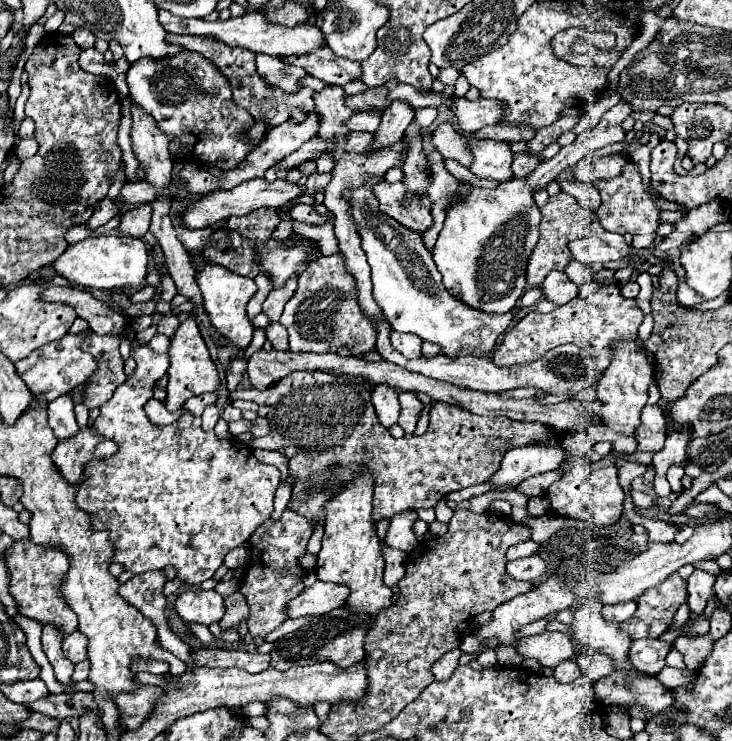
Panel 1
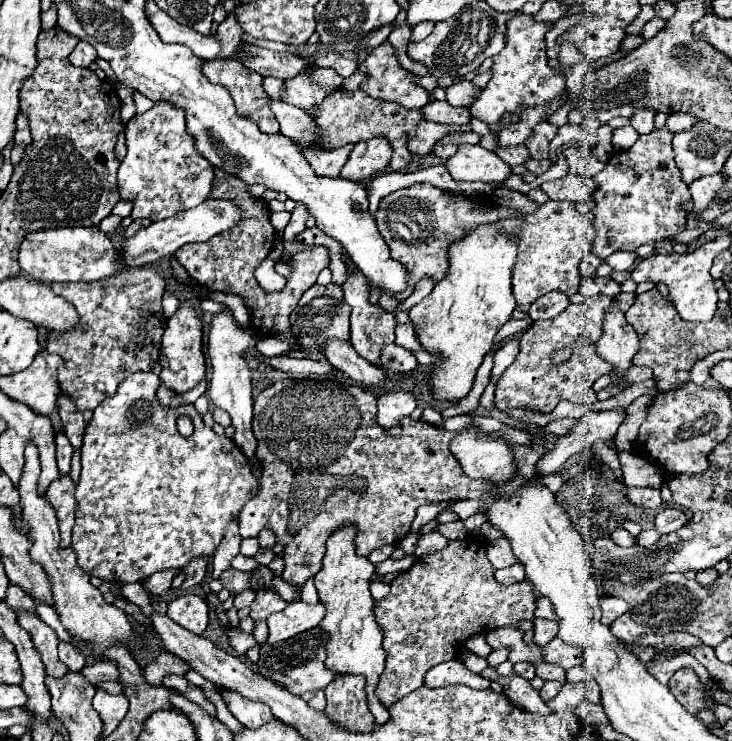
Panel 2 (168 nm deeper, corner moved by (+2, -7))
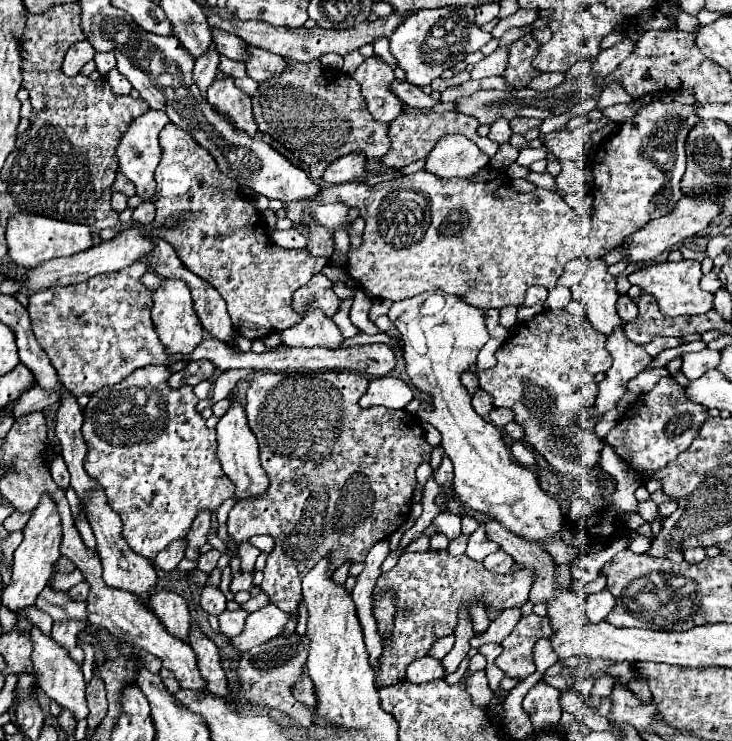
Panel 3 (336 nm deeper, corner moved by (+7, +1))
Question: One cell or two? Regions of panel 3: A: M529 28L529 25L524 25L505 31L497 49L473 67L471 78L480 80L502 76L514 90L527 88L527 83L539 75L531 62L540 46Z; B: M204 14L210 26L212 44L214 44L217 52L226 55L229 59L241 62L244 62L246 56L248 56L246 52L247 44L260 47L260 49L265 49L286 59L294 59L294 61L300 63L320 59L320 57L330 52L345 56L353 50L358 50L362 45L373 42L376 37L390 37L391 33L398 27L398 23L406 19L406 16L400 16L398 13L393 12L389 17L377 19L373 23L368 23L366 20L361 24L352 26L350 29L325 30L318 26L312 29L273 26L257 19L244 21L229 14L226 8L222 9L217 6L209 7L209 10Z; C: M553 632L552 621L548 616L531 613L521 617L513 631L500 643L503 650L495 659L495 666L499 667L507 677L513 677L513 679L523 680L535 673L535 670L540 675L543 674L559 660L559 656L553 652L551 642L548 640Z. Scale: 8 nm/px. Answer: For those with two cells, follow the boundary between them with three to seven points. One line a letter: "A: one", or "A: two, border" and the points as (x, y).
A: two, border (530, 33), (521, 36), (509, 48), (506, 67), (502, 76)
B: two, border (210, 28), (215, 26), (235, 34), (248, 43)
C: two, border (547, 640), (544, 637), (541, 638), (533, 647), (532, 658), (536, 669)

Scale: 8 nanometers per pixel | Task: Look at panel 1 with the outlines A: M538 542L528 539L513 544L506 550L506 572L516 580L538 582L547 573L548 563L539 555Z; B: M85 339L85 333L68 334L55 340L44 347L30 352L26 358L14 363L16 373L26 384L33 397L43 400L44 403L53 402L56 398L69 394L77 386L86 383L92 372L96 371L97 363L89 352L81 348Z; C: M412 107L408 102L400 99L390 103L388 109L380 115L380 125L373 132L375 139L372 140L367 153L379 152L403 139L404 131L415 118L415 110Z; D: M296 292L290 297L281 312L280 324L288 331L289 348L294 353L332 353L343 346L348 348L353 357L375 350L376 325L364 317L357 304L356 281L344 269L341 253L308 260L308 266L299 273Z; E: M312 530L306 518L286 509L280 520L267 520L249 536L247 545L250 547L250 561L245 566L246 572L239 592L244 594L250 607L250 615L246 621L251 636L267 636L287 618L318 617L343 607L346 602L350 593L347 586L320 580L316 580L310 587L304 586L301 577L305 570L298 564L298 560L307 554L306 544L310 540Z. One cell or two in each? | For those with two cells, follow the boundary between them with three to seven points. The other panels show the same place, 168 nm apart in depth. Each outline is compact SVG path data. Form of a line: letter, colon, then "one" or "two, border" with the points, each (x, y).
A: two, border (537, 553), (522, 557), (507, 561)
B: one
C: one
D: one
E: two, border (304, 586), (297, 595), (287, 602), (284, 610), (287, 617)

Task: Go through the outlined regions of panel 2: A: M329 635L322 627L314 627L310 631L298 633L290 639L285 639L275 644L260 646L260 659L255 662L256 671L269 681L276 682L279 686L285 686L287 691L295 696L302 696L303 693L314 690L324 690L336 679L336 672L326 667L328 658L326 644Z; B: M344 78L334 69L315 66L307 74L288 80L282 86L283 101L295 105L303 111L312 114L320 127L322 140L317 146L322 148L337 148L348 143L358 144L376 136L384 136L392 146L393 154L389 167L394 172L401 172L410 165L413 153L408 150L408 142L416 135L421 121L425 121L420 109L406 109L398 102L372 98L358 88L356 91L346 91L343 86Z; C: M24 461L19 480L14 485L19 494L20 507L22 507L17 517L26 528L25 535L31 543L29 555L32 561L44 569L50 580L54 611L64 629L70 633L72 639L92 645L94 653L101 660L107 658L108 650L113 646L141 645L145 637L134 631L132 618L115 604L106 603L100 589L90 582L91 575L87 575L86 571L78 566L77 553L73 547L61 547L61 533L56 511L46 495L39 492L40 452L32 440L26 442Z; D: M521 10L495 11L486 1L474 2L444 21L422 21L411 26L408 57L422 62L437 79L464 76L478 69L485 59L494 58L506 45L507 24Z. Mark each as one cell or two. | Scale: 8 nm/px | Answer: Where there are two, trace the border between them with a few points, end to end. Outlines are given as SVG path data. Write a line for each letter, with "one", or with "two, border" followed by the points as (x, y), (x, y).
A: one
B: two, border (342, 87), (331, 92), (321, 102), (318, 111), (312, 114)
C: one
D: two, border (436, 22), (433, 30), (424, 38), (409, 43)

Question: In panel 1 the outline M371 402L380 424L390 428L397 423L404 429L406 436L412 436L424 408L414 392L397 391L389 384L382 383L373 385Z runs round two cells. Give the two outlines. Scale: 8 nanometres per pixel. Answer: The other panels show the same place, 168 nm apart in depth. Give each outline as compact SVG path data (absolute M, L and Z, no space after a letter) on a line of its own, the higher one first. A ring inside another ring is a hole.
M378 383L371 389L371 402L373 402L380 424L383 424L385 428L392 427L400 417L398 393L399 391L389 384Z
M399 391L398 401L400 404L400 417L397 424L404 429L406 436L412 436L424 404L418 400L417 394L408 391Z

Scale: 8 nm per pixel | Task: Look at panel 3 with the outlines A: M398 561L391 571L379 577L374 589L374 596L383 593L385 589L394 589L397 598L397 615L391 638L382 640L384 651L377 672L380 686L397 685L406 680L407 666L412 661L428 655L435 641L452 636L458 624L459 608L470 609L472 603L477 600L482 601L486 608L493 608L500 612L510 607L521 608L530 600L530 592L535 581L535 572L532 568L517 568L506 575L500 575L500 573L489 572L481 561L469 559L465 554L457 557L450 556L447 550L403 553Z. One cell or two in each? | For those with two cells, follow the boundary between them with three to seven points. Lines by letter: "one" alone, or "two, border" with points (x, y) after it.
A: one

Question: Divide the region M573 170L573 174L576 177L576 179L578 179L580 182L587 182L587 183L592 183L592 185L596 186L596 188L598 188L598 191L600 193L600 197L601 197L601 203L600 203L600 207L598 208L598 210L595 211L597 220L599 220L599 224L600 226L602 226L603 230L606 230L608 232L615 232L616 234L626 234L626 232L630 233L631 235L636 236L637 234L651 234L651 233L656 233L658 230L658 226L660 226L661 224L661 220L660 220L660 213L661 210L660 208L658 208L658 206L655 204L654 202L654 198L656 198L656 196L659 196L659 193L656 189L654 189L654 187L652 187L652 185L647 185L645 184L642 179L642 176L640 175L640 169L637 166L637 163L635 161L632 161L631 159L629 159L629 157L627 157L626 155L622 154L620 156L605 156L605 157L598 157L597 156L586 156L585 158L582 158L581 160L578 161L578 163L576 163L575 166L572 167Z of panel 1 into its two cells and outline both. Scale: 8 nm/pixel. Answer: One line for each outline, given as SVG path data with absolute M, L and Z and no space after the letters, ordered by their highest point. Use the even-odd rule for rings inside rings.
M586 156L572 167L573 174L580 182L592 183L599 179L612 179L620 175L622 167L629 162L629 157L620 156Z
M629 159L629 162L622 167L619 176L592 182L592 185L598 188L601 197L600 207L595 211L595 214L603 230L620 235L629 232L634 236L657 232L658 226L661 224L661 210L655 204L654 198L658 197L659 193L652 185L642 182L640 174L637 163Z

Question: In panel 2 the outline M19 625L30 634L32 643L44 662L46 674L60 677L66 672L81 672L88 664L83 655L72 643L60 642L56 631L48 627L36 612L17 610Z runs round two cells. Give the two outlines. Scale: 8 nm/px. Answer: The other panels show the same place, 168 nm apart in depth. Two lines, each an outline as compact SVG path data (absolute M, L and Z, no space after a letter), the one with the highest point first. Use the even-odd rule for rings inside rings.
M17 610L16 616L19 625L27 631L27 634L30 634L35 649L41 655L46 674L60 677L69 672L66 665L60 662L58 654L60 639L56 635L56 631L39 619L36 612Z
M60 642L58 645L58 654L60 662L66 665L66 668L72 672L81 672L81 670L88 664L85 655L83 655L72 643Z

